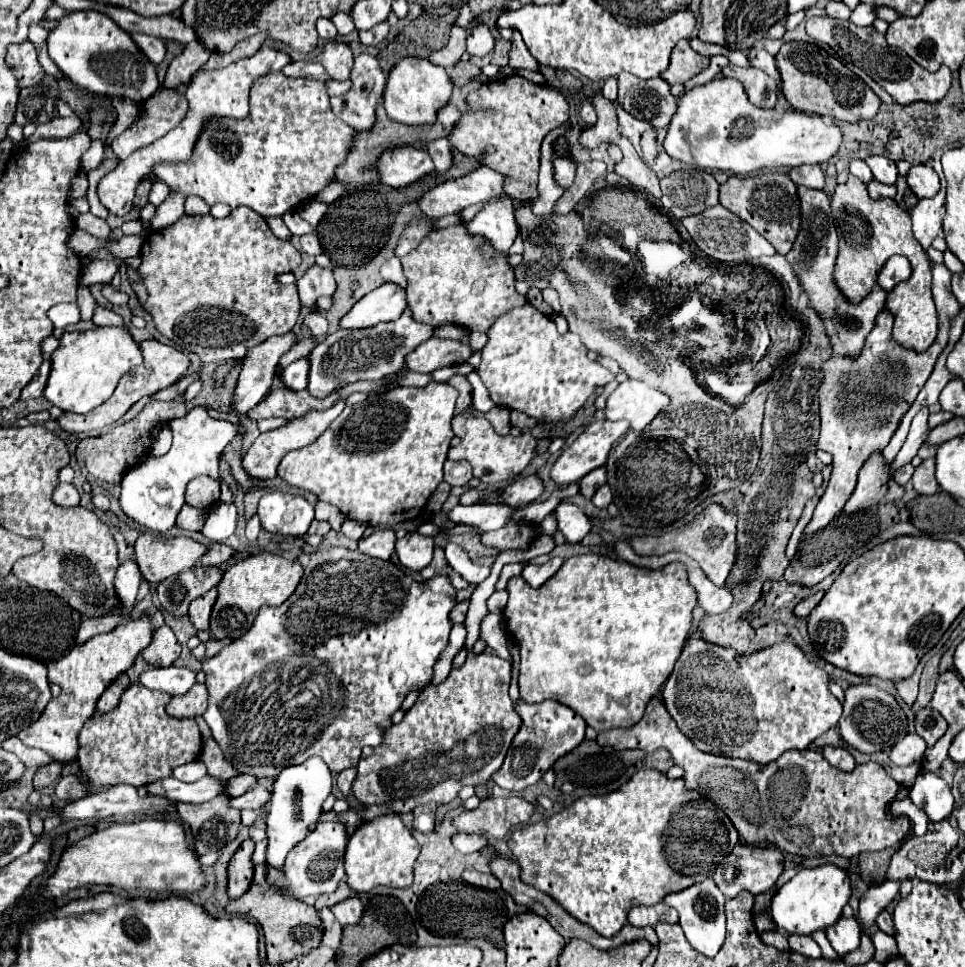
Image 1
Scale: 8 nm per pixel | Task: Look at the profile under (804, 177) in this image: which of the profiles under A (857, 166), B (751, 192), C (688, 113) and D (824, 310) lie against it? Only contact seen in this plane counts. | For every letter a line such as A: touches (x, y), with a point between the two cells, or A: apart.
A: apart
B: touches (790, 177)
C: touches (803, 164)
D: touches (809, 186)

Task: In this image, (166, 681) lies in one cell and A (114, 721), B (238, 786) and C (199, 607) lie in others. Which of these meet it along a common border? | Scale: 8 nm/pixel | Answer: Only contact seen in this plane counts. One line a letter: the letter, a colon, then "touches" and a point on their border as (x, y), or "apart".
A: touches (156, 689)
B: apart
C: apart

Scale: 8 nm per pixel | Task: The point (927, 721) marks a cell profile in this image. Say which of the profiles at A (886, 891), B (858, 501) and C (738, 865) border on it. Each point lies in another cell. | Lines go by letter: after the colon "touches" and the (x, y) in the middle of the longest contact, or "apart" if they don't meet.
A: apart
B: apart
C: apart

